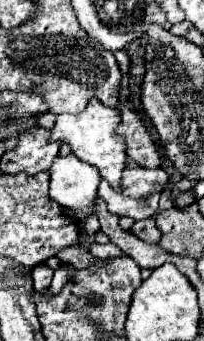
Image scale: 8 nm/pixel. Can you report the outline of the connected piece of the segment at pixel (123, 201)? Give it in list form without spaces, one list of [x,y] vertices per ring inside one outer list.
[[[127,167],[121,177],[121,191],[109,187],[105,179],[99,183],[99,197],[105,199],[109,211],[125,215],[135,221],[153,217],[157,213],[159,193],[167,185],[169,175],[163,169]]]

